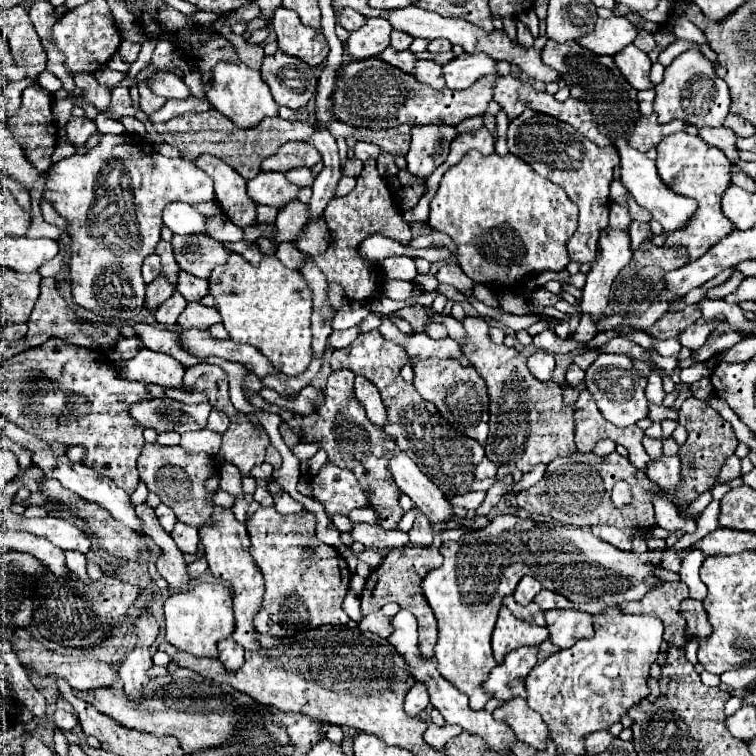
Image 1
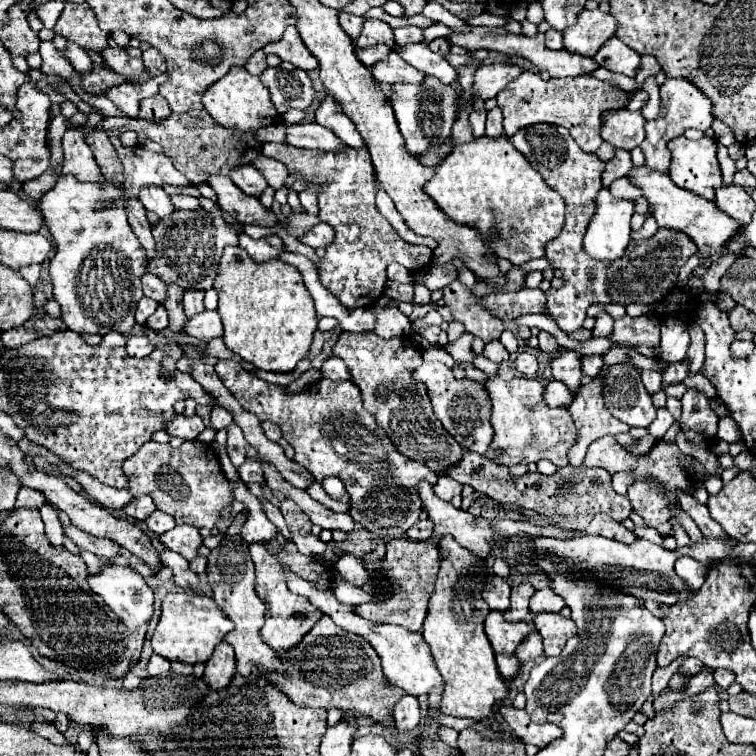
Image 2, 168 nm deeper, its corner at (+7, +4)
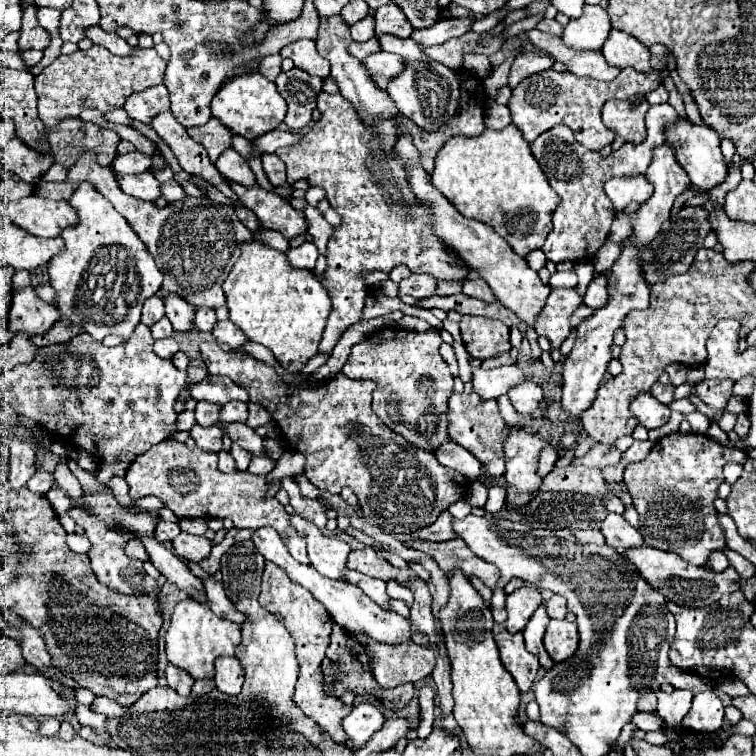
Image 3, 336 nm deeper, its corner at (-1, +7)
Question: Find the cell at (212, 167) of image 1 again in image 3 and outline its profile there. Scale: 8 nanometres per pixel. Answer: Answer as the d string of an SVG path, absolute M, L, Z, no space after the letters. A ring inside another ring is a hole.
M230 182L230 188L238 194L240 202L252 210L264 228L280 232L284 238L292 240L308 230L308 222L304 212L294 210L286 198L280 198L278 194L256 186L240 186L236 182Z

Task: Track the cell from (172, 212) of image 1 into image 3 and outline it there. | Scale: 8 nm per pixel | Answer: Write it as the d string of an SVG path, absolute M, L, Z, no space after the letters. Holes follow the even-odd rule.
M142 172L142 174L126 174L118 176L118 186L124 194L140 200L150 200L154 202L160 198L160 182L152 176L152 172Z

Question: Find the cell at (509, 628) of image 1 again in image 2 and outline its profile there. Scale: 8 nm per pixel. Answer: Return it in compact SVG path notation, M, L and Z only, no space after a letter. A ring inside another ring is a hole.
M490 611L486 617L486 635L496 655L496 665L502 677L516 677L520 667L514 657L516 647L524 637L532 631L530 623L526 621L504 621L500 611Z

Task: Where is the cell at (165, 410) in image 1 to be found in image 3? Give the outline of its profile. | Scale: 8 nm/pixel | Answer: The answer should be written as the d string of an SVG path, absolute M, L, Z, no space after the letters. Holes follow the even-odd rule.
M194 426L190 430L190 436L196 440L196 444L202 448L202 450L208 450L208 452L214 452L218 454L222 450L222 430L218 426L210 426L210 428L202 428L202 426Z

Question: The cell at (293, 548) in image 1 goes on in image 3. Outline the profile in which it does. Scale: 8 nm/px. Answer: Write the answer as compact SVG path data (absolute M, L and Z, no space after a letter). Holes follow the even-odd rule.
M266 562L264 574L262 574L262 592L258 596L258 602L264 610L268 610L272 616L276 616L284 628L290 632L290 636L294 638L296 644L296 656L300 662L300 672L298 672L298 684L296 684L296 692L294 692L294 702L300 706L300 710L316 720L316 724L336 742L340 742L342 746L348 744L348 736L344 734L340 722L344 718L344 714L348 714L348 710L352 710L352 706L344 706L340 702L340 698L336 696L328 696L324 692L324 676L320 670L320 662L324 658L326 648L330 646L330 632L332 632L332 618L330 614L324 610L324 606L302 586L292 584L292 580L286 576L286 572L272 564Z

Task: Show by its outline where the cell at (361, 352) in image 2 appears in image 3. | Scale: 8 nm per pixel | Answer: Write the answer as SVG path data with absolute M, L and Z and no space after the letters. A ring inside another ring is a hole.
M384 326L378 332L374 332L372 336L364 338L360 344L352 346L348 362L342 368L342 372L348 378L374 380L378 384L378 388L374 392L372 410L378 414L378 418L384 424L388 424L390 430L404 436L414 446L420 446L422 450L430 450L430 452L434 452L442 442L450 440L448 430L446 430L448 420L444 414L448 412L448 398L452 394L454 380L450 376L448 364L442 360L440 352L438 352L440 344L442 344L442 338L440 338L440 332L436 328L432 328L428 332L408 332L404 328Z

